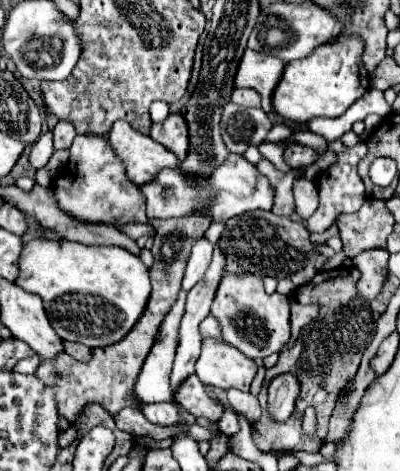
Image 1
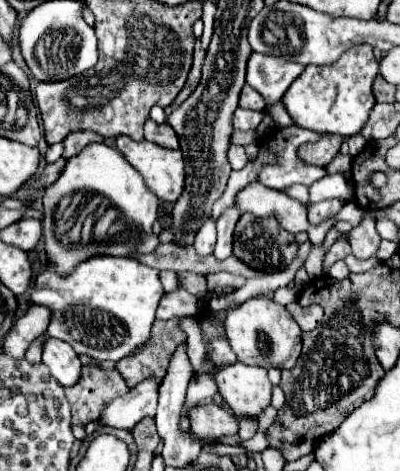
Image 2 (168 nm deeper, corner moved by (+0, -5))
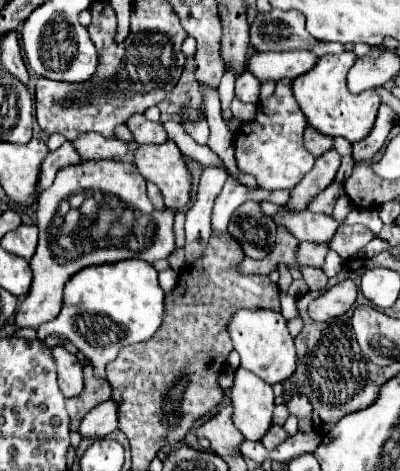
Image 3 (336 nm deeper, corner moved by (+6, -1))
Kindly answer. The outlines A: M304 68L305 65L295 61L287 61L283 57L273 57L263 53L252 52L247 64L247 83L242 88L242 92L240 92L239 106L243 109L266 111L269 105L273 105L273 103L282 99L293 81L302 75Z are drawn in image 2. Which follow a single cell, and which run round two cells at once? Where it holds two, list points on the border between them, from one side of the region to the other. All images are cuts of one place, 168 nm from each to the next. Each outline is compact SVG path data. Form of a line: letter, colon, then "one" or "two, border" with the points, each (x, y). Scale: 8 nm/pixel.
A: two, border (247, 81), (257, 90), (267, 106)

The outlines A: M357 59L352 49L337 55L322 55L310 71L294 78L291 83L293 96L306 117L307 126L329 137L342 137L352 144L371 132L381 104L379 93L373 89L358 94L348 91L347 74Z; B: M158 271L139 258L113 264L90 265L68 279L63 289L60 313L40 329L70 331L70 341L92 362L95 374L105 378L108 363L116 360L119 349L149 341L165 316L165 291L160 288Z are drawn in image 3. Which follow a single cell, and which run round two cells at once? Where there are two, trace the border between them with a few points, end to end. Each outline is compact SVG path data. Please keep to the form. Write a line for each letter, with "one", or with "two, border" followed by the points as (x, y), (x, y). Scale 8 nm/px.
A: one
B: one

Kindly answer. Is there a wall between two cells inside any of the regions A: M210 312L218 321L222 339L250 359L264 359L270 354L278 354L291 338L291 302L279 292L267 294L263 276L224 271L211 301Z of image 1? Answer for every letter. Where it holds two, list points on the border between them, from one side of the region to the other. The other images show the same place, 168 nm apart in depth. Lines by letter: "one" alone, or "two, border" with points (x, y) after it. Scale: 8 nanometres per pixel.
A: one

